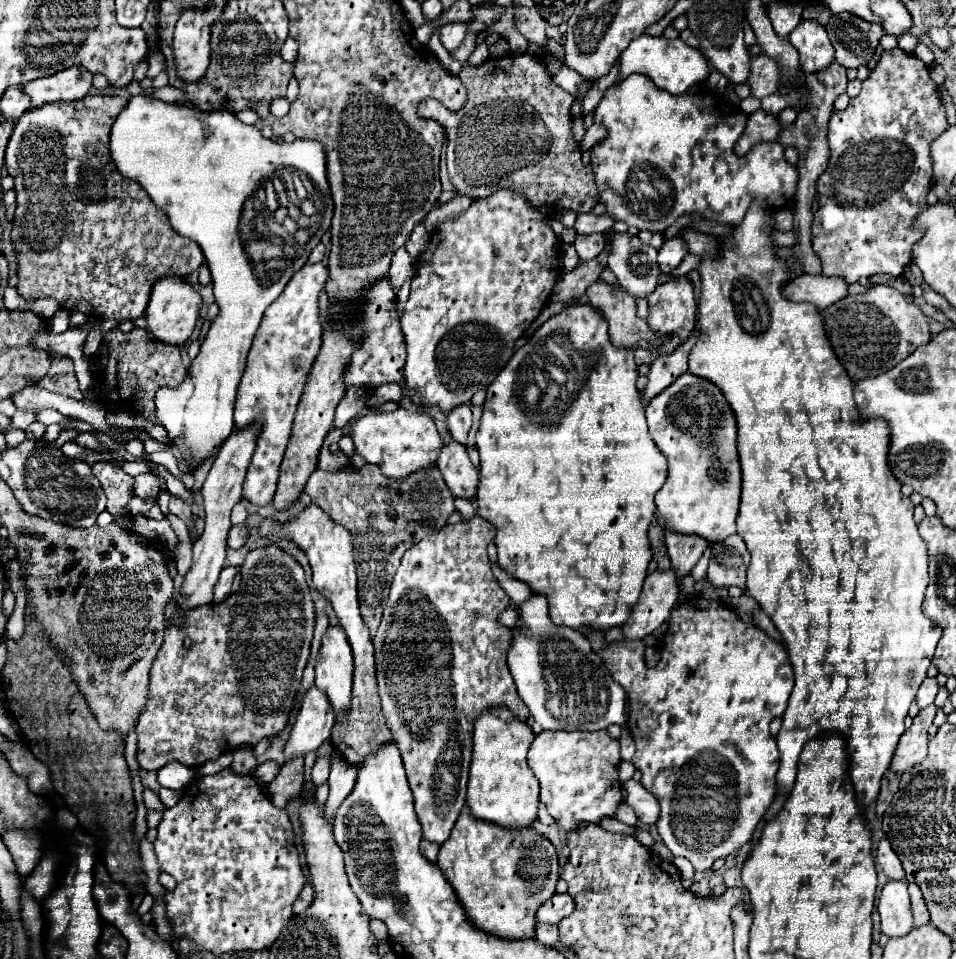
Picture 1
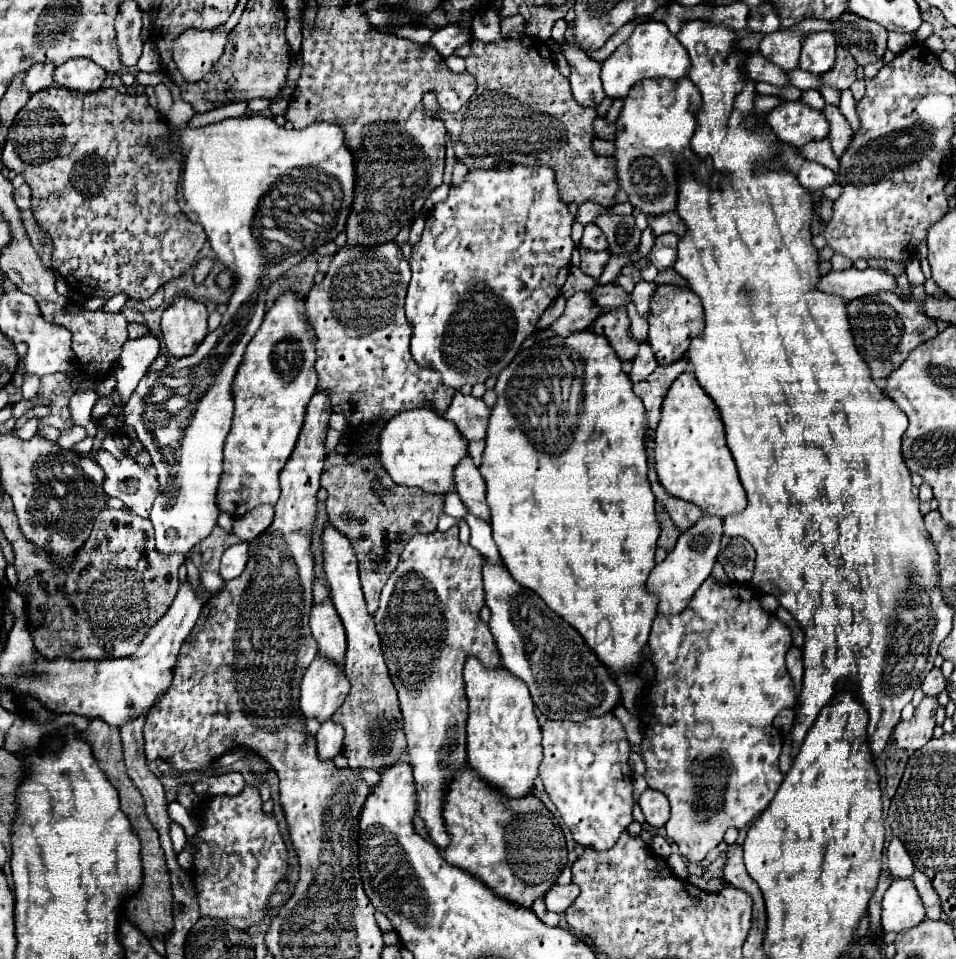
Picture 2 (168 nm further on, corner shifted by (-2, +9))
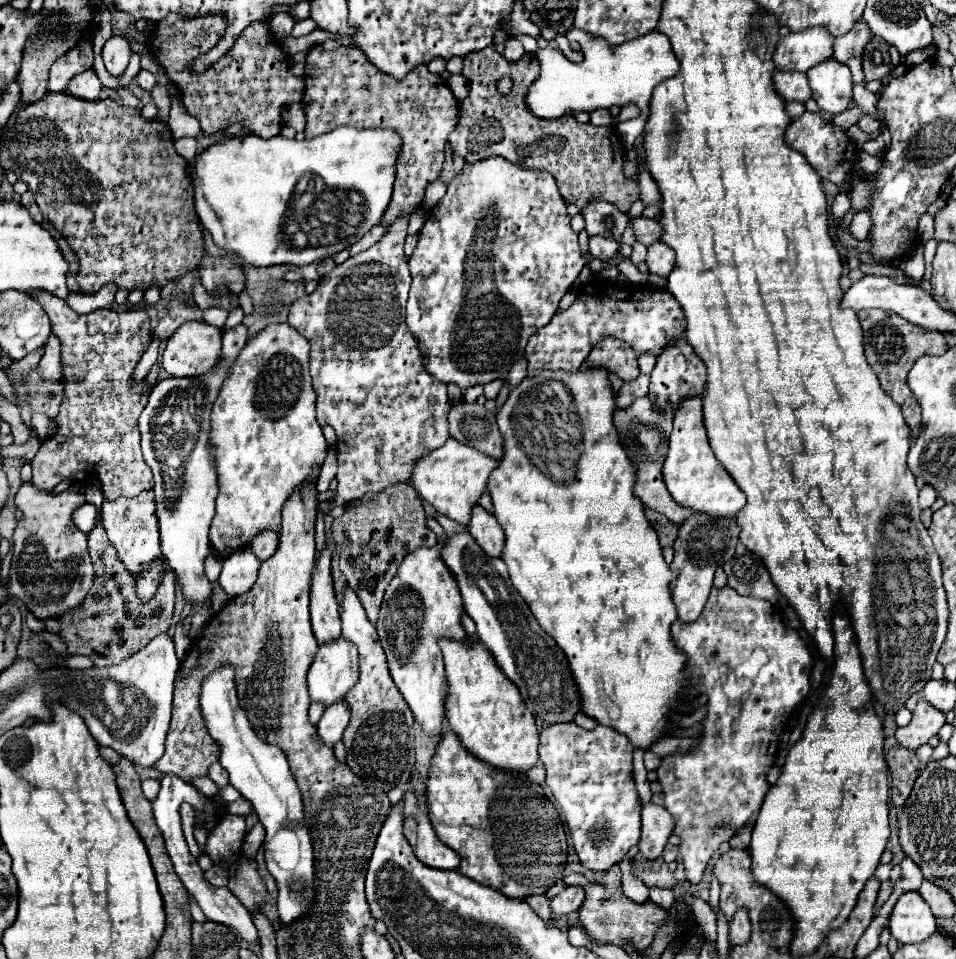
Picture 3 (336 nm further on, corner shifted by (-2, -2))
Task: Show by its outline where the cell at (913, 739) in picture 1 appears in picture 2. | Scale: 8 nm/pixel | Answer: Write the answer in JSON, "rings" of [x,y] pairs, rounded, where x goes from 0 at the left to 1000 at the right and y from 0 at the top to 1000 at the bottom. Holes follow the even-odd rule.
{"rings":[[[967,727],[958,737],[956,750],[941,752],[935,760],[935,775],[948,783],[960,783],[975,771],[975,760],[979,756],[977,743],[981,737],[979,727]]]}

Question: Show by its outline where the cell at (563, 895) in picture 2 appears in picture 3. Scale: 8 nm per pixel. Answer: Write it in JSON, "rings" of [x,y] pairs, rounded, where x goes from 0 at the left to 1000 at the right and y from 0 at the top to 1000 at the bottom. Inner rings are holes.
{"rings":[[[594,924],[584,934],[575,938],[575,947],[579,955],[592,955],[596,951],[603,951],[611,941],[611,926],[609,924]]]}

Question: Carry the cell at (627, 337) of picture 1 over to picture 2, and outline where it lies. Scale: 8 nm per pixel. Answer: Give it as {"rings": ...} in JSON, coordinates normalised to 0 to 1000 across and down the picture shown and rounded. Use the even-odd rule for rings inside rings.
{"rings":[[[644,320],[638,324],[632,324],[626,335],[621,335],[619,343],[623,347],[630,347],[638,360],[642,362],[644,370],[655,376],[655,374],[663,374],[667,368],[667,356],[663,353],[661,345],[659,345],[659,333],[655,326],[655,320]]]}

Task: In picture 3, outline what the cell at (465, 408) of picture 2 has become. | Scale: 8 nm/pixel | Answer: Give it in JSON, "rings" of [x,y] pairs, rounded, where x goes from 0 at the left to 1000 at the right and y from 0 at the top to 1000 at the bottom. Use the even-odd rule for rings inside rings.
{"rings":[[[481,419],[471,428],[471,457],[498,467],[519,480],[527,475],[527,459],[519,444],[517,430],[502,421]]]}

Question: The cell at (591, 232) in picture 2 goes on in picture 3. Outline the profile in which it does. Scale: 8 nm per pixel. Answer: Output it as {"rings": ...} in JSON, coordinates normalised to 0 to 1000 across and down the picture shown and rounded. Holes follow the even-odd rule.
{"rings":[[[619,246],[617,248],[617,265],[621,269],[628,269],[628,271],[636,271],[636,269],[642,269],[649,261],[649,254],[644,250],[638,250],[638,248],[630,248],[630,246]]]}

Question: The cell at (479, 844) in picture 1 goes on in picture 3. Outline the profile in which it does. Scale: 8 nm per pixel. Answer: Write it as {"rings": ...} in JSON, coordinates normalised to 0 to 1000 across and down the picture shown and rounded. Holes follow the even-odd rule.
{"rings":[[[464,763],[448,805],[446,815],[446,843],[450,859],[456,872],[481,891],[483,901],[479,909],[485,913],[513,924],[533,936],[550,936],[554,932],[569,932],[575,924],[579,924],[590,909],[592,903],[592,870],[586,855],[584,845],[571,832],[565,818],[556,815],[548,805],[517,805],[513,797],[504,797],[504,792],[496,792],[483,776],[479,776],[479,767],[475,763]]]}

